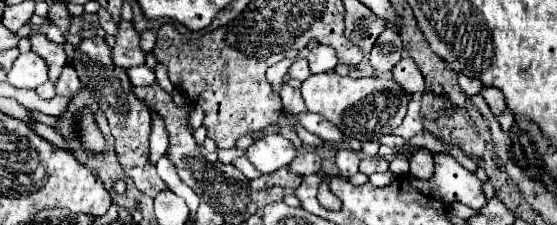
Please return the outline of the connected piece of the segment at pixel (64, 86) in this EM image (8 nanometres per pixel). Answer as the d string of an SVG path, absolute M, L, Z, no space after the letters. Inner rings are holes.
M70 64L64 66L62 74L58 76L58 80L54 82L54 88L56 88L56 94L58 96L74 96L78 90L80 90L80 80L78 80L78 74L74 72L74 68Z

